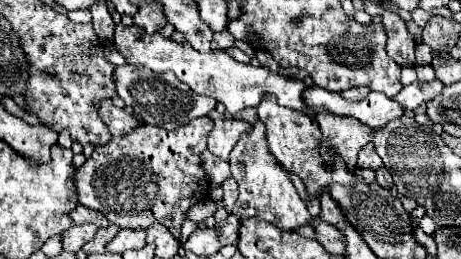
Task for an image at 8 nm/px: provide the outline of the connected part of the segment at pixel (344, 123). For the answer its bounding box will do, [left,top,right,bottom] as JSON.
[316,113,372,173]

